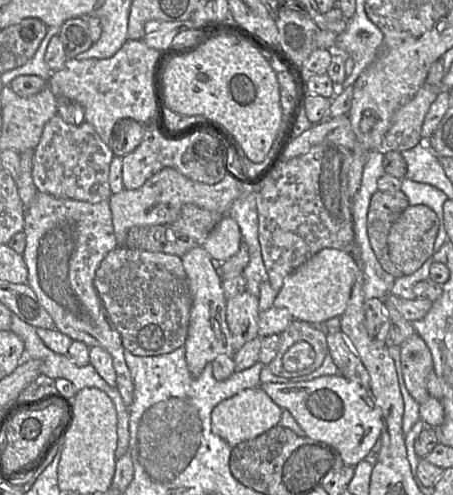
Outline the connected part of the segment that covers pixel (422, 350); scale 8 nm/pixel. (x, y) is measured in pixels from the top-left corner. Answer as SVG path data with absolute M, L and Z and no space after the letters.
M417 333L401 345L400 359L407 391L418 404L425 402L430 397L426 381L433 362L428 346Z

